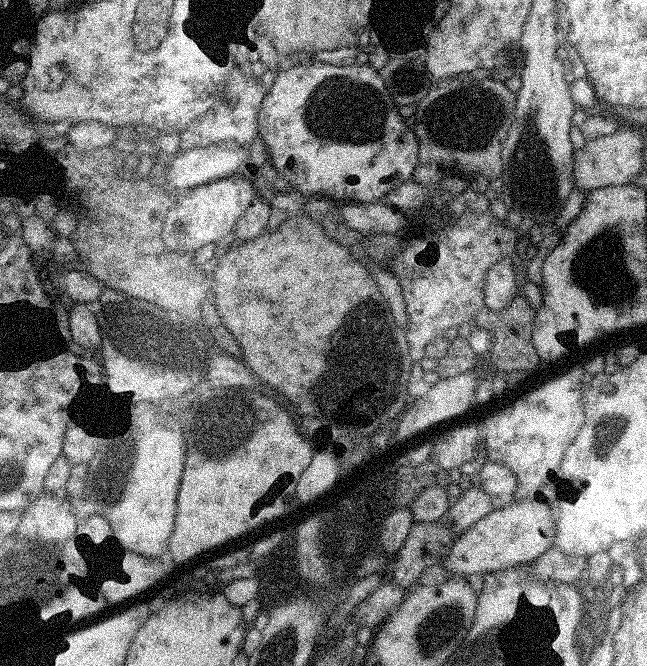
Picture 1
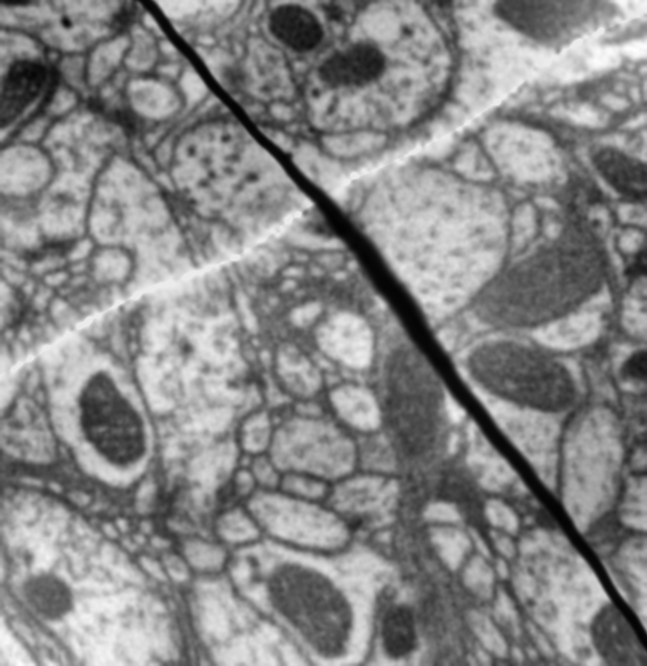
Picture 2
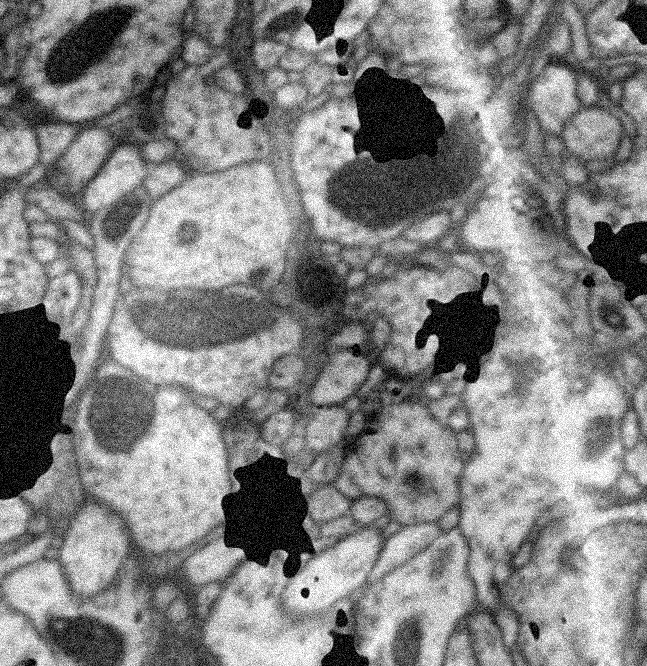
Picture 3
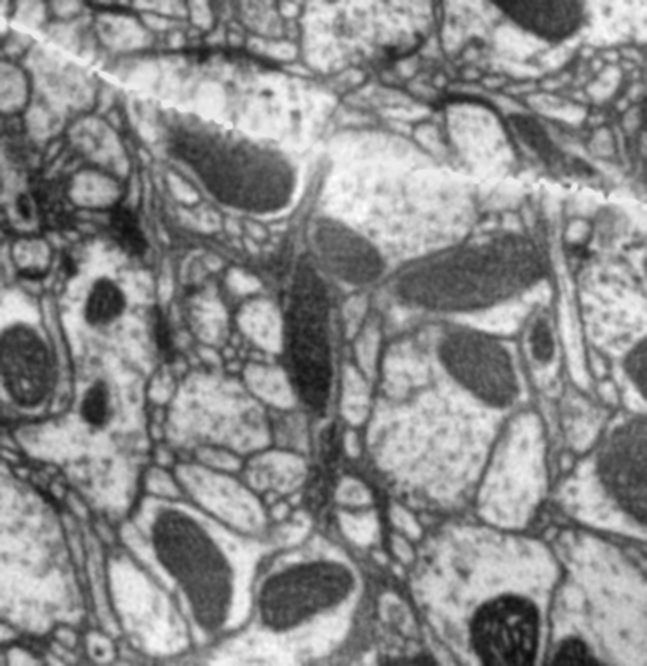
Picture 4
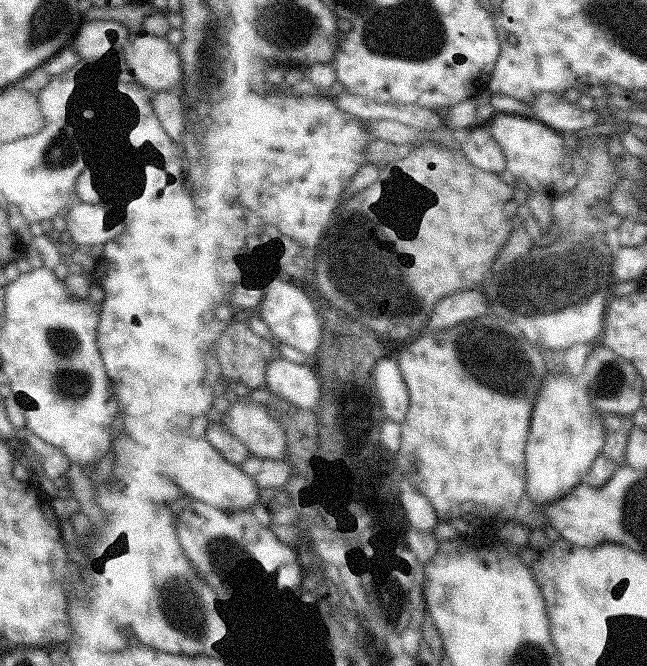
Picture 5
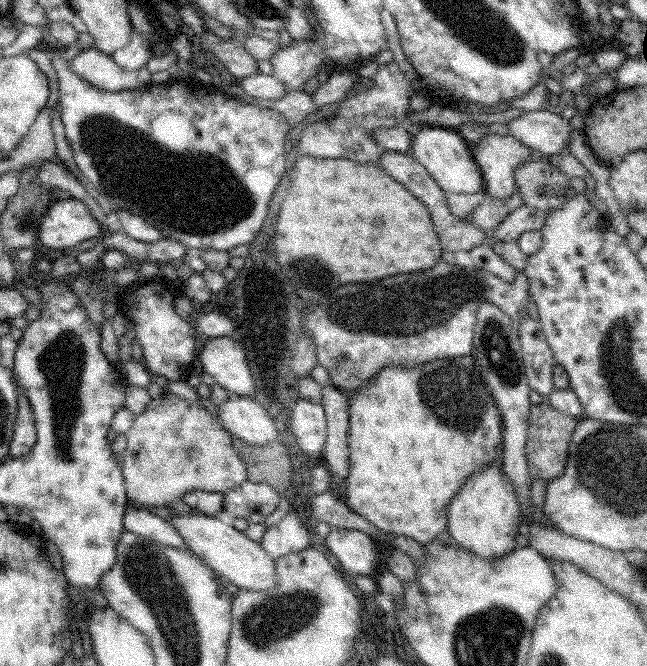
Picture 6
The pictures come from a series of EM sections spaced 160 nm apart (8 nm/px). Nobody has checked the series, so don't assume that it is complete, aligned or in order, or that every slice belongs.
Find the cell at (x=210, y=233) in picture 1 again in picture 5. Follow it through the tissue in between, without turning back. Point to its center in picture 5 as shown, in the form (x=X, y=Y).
(x=538, y=154)

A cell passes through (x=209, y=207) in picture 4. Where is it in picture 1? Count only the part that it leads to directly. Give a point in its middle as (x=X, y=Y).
(x=512, y=348)

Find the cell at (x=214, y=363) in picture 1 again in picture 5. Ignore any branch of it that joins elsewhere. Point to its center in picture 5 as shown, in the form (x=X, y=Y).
(x=468, y=305)

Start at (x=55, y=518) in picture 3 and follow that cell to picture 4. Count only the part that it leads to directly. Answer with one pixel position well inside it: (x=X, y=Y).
(x=582, y=423)

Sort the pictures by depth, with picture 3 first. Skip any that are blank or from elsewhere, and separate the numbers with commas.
3, 6, 4, 2, 5, 1

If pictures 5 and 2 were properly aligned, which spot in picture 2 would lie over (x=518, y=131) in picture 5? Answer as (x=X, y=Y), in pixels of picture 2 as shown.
(x=495, y=127)

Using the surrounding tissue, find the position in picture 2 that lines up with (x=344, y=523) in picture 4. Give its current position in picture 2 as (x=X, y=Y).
(x=459, y=541)

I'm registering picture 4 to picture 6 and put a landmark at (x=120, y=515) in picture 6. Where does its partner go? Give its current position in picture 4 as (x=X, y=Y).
(x=154, y=481)

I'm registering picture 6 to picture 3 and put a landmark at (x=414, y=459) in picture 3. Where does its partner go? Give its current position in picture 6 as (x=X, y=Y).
(x=170, y=459)

